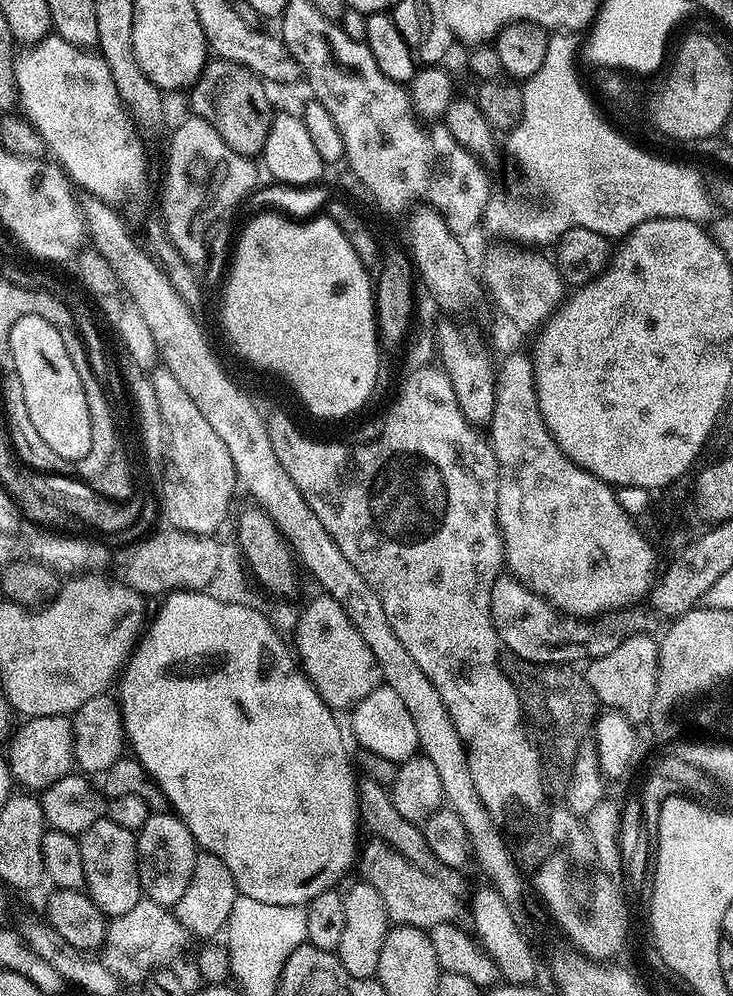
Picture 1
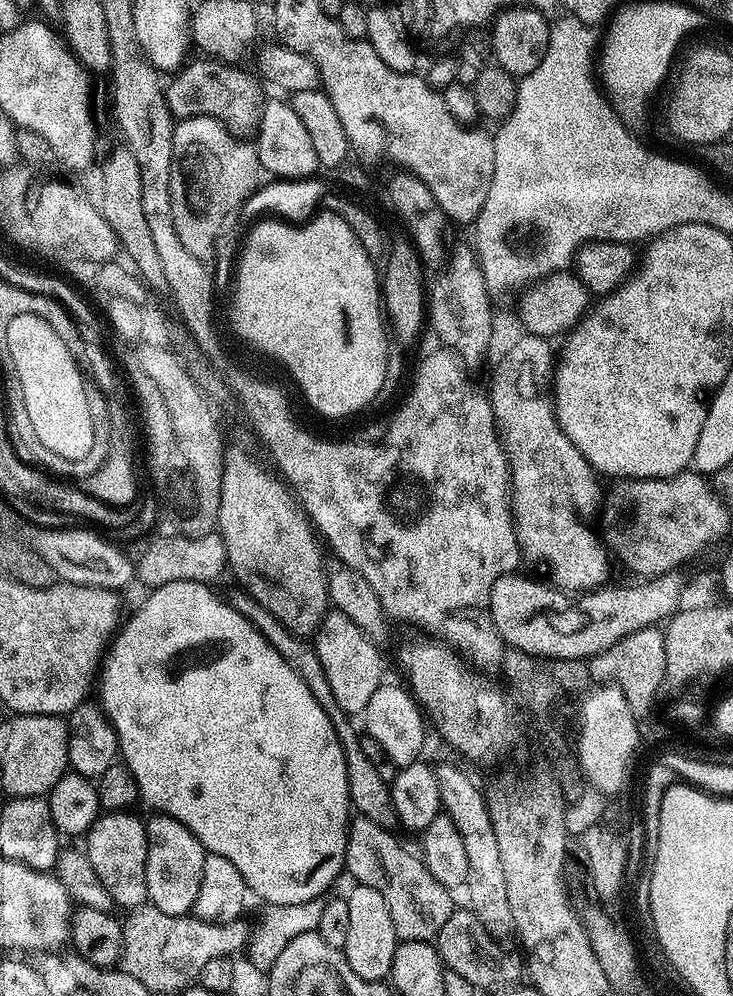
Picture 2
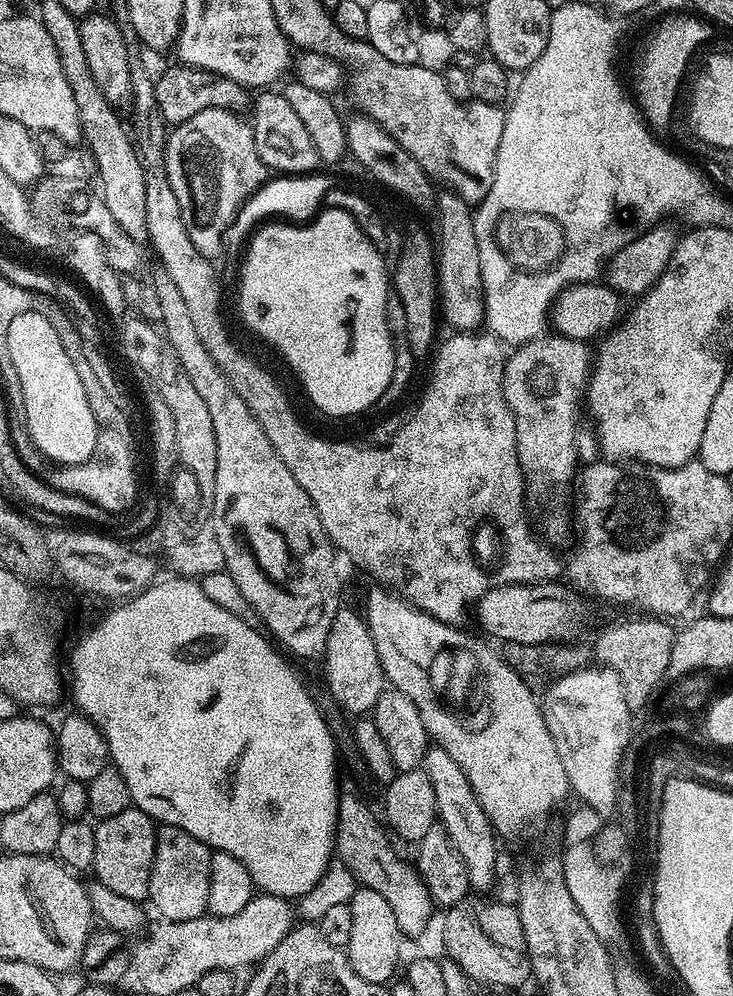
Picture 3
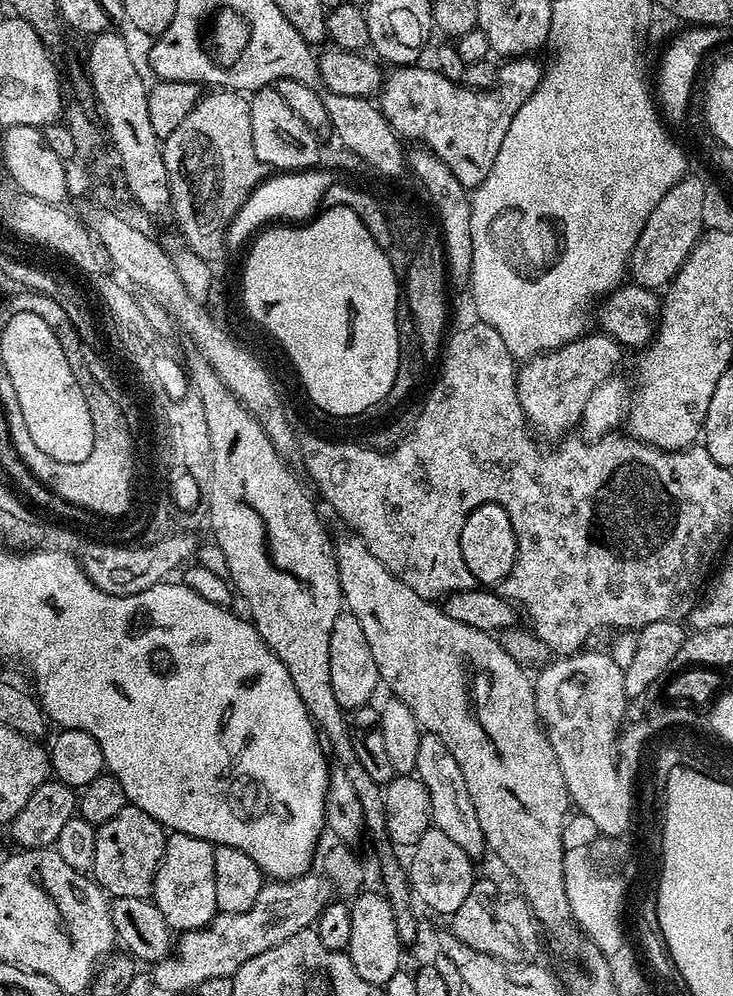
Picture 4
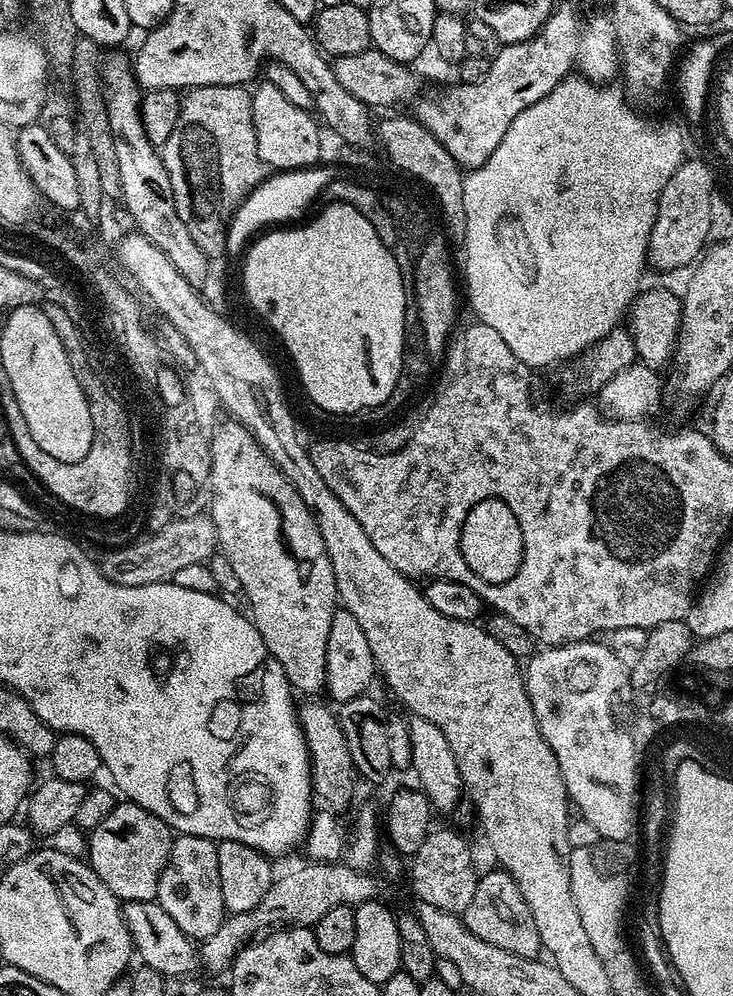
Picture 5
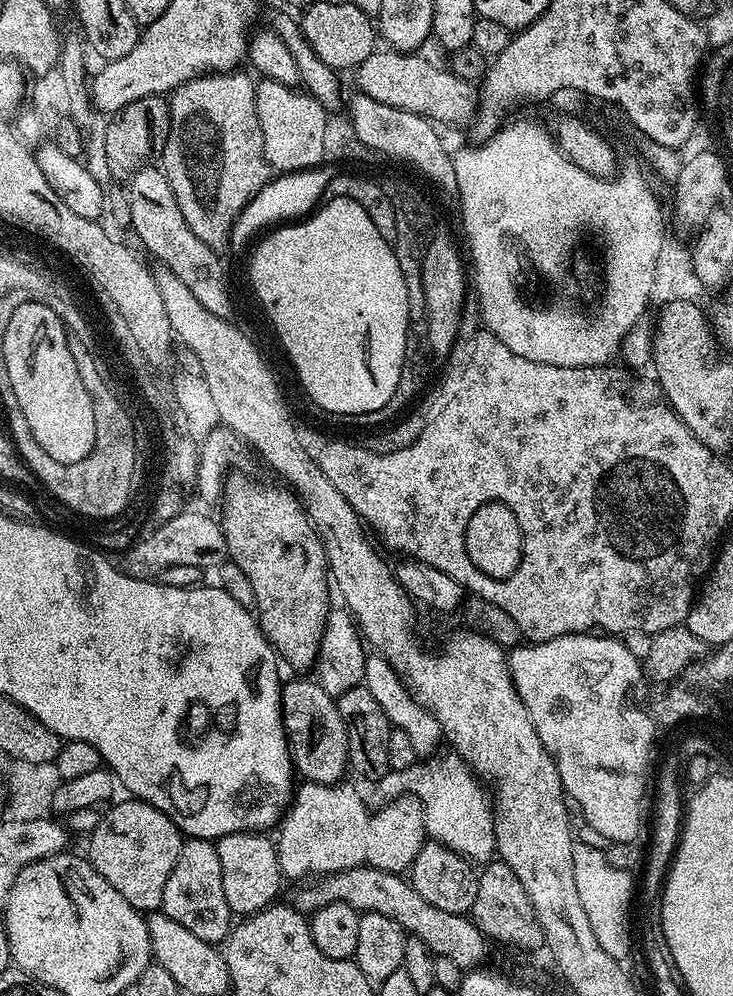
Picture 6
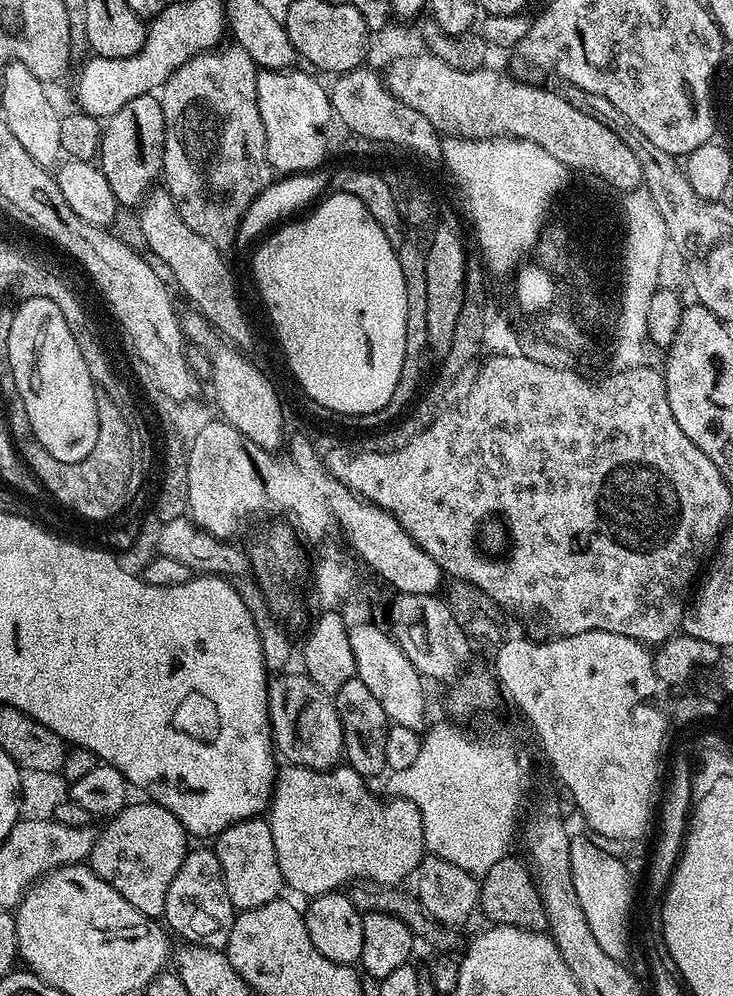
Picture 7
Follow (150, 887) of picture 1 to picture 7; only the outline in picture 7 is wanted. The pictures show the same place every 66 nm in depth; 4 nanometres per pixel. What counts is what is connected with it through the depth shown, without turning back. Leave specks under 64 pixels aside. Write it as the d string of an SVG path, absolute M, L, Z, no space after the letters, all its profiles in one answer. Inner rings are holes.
M193 847L186 854L170 890L166 890L166 906L163 923L173 933L181 936L181 941L197 944L203 948L227 949L230 926L234 926L237 909L232 907L230 894L226 894L226 882L222 878L222 866L211 847Z

